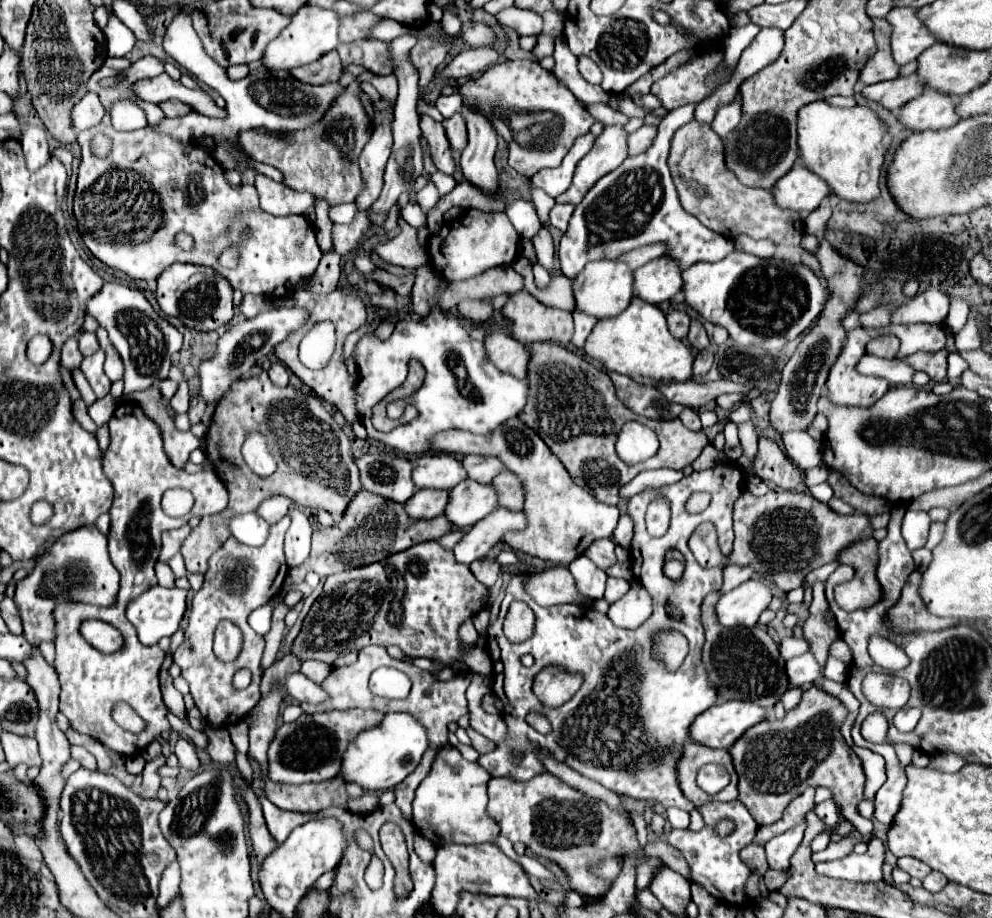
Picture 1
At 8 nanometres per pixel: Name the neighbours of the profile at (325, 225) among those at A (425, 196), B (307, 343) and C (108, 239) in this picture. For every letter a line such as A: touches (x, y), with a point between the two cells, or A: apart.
A: apart
B: apart
C: touches (317, 239)

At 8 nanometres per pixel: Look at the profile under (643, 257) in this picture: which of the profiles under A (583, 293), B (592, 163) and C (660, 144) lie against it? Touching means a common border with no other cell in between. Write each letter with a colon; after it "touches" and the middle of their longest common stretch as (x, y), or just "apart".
A: touches (626, 265)
B: apart
C: touches (646, 245)

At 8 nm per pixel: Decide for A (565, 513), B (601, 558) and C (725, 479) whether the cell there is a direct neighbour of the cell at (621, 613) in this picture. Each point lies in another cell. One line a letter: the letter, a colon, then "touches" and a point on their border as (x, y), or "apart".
A: apart
B: apart
C: touches (643, 621)

